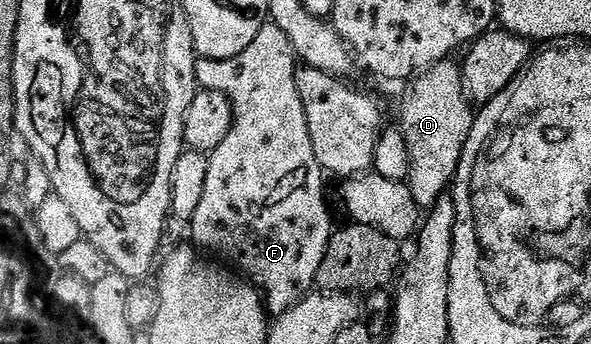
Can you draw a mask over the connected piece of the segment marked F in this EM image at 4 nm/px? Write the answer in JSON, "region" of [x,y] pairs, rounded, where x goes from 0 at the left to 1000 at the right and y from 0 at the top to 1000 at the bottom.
{"region":[[[448,70],[437,105],[430,105],[430,128],[423,128],[416,151],[403,151],[403,163],[382,174],[333,166],[332,174],[333,253],[381,273],[393,305],[393,369],[382,384],[382,407],[352,451],[349,541],[321,648],[325,692],[340,730],[374,738],[382,759],[394,762],[443,858],[452,910],[460,919],[496,901],[530,852],[538,779],[565,677],[562,634],[548,590],[552,506],[531,453],[518,314],[511,314],[511,279],[504,279],[503,201],[497,140],[491,116],[484,116],[484,93],[465,70]]]}

